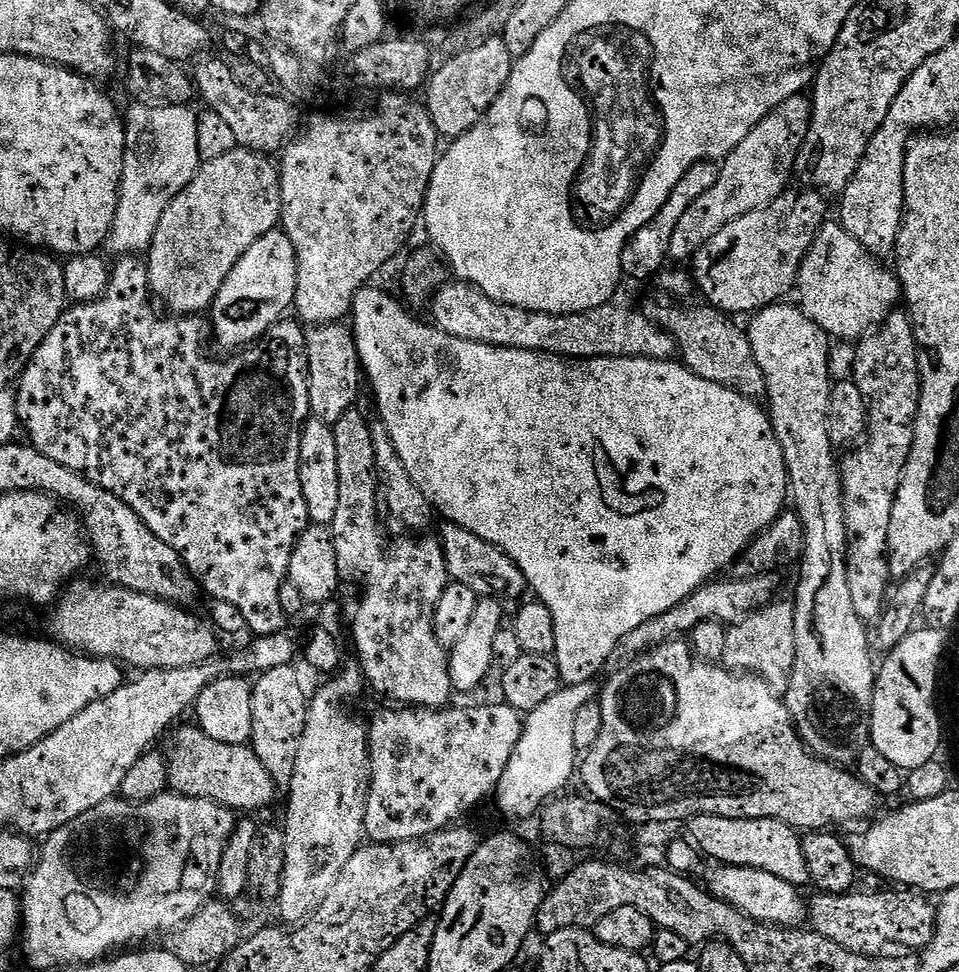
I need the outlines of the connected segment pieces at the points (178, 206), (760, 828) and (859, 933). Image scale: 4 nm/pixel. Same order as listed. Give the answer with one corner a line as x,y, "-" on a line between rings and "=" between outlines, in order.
238,148
238,156
230,156
230,162
232,158
242,158
244,162
238,174
242,186
240,196
236,196
238,190
234,188
232,172
226,172
226,162
216,162
215,155
211,155
191,172
172,198
161,205
151,225
146,284
173,313
194,314
196,310
207,309
215,296
215,280
223,275
227,264
258,237
277,227
278,216
273,205
270,206
269,193
260,192
254,180
252,170
257,155
249,149
=
693,816
687,821
687,839
694,845
697,853
705,852
717,865
734,868
753,868
766,870
774,878
782,878
787,884
803,885
806,880
804,859
800,849
801,839
789,824
778,822
774,818
722,818
721,816
=
858,892
841,896
815,894
806,902
809,929
830,938
848,952
865,956
881,955
886,946
904,946
922,950
929,944
936,923
935,907
927,897
912,892

